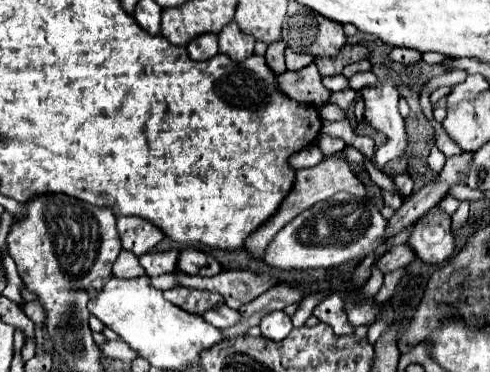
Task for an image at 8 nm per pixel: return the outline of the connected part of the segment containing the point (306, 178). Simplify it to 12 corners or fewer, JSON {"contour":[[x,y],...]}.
{"contour":[[338,155],[298,169],[280,209],[248,239],[256,259],[296,215],[338,191],[366,197]]}

